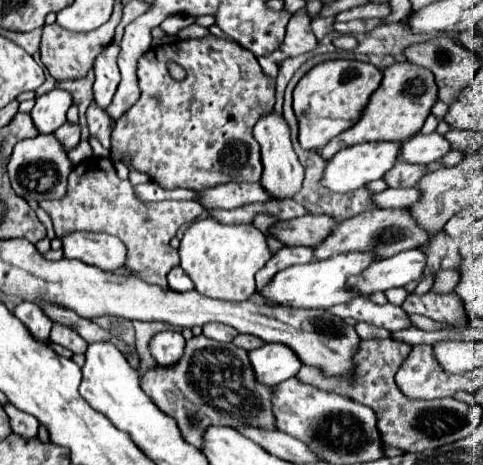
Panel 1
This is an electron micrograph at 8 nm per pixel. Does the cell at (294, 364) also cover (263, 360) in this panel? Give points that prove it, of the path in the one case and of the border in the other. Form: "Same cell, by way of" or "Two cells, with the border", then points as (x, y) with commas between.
Same cell, by way of (278, 362)

